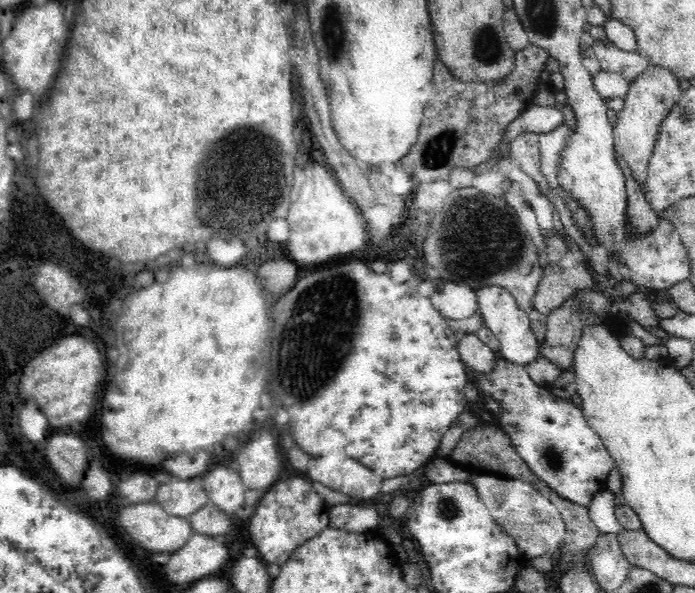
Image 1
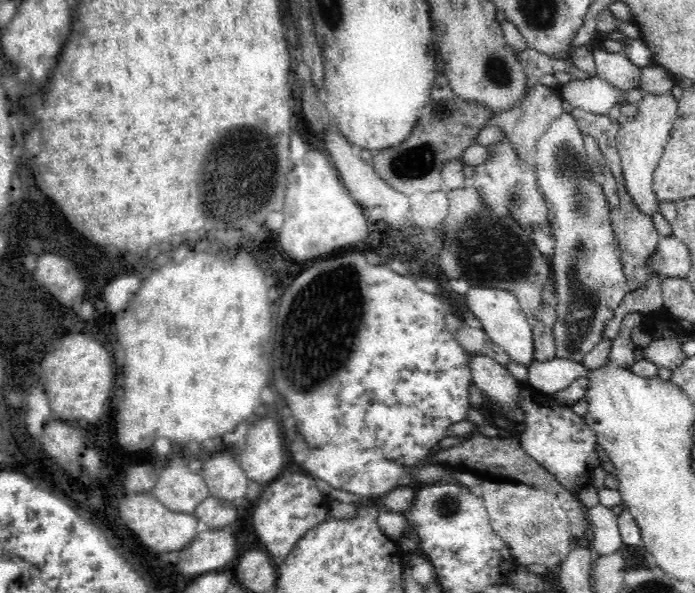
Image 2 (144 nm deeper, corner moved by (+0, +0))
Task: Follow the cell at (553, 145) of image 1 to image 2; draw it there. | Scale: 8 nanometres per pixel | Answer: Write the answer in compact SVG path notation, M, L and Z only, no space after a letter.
M560 114L540 136L536 156L538 188L554 204L556 256L550 268L556 280L558 318L552 326L556 358L582 364L582 358L602 340L606 322L630 292L622 270L620 242L614 232L614 214L602 190L602 180L592 172L592 160L584 150L584 136L572 114Z

